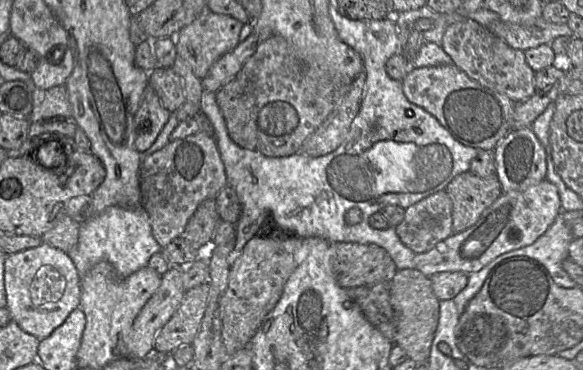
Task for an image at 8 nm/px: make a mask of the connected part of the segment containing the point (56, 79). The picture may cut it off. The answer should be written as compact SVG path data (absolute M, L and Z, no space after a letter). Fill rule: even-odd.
M70 47L53 48L51 57L44 58L31 73L32 83L39 89L66 84L74 70L74 55Z

